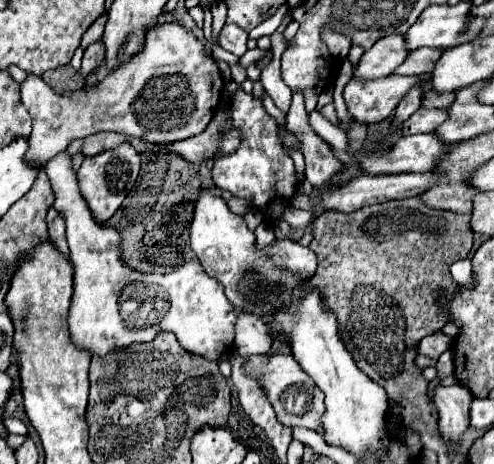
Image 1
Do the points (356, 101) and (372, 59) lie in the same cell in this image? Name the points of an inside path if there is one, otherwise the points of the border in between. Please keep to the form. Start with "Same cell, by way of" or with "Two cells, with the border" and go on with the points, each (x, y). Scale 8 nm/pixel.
Two cells, with the border (354, 76), (360, 78), (380, 79), (386, 77), (387, 75), (392, 75), (395, 72)

